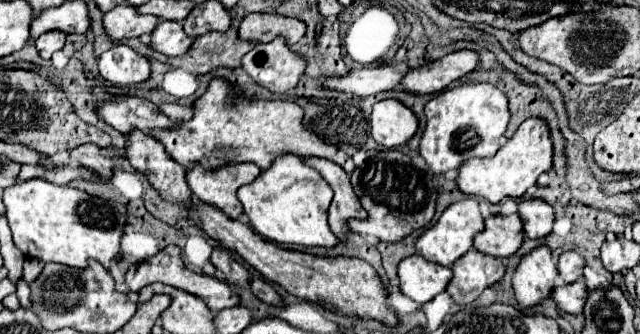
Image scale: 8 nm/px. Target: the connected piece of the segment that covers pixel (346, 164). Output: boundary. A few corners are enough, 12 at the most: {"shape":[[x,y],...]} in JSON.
{"shape":[[212,78],[192,118],[152,130],[184,168],[280,152],[354,162],[290,100],[250,100]]}

